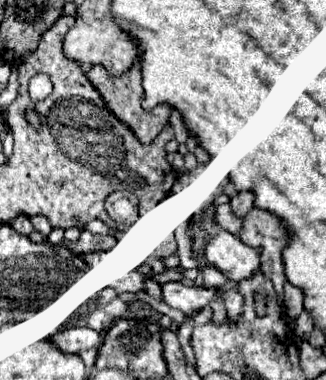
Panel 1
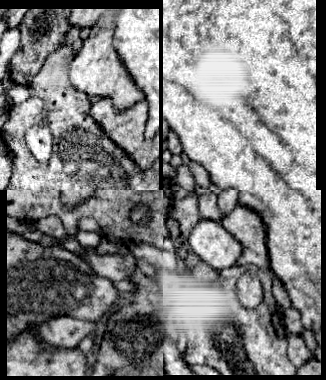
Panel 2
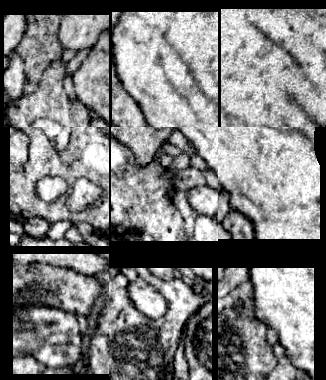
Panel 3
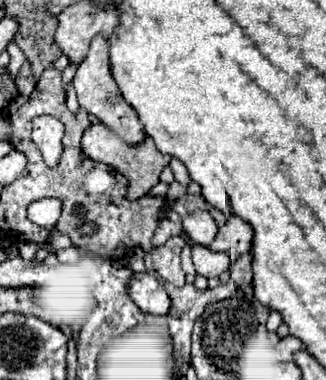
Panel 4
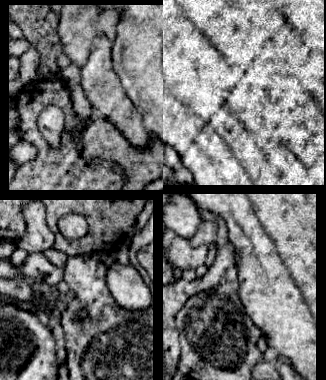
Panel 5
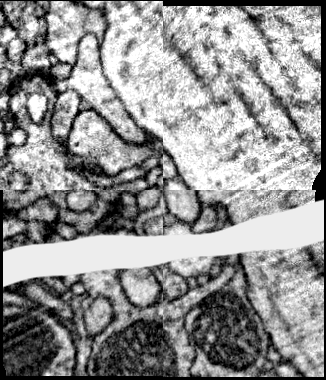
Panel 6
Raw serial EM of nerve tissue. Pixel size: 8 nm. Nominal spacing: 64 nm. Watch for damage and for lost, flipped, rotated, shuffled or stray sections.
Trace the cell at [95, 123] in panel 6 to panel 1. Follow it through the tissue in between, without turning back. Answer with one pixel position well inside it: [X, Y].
[123, 95]

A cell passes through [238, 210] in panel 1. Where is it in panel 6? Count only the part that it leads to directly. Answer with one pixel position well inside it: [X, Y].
[208, 220]

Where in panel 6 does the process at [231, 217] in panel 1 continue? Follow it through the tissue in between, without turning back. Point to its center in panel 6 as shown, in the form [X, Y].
[181, 196]

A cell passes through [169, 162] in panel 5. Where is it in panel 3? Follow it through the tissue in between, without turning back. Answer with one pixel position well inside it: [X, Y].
[179, 139]

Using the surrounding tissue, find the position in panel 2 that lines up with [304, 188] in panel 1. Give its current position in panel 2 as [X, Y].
[287, 180]

